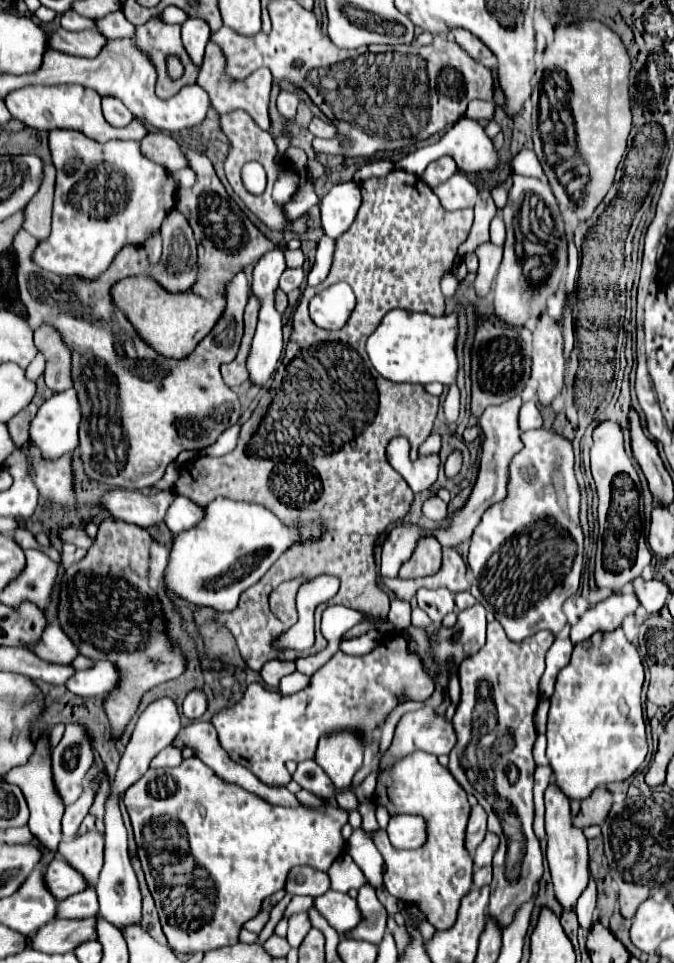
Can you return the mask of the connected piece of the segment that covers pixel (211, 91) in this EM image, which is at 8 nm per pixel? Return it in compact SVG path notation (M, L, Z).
M209 42L207 44L207 50L205 50L205 60L203 60L203 66L201 66L197 84L207 90L209 98L211 98L211 106L219 114L229 114L229 112L235 112L235 110L245 110L257 122L257 126L261 130L269 132L269 128L271 128L269 96L271 96L273 86L273 77L270 70L268 68L262 68L251 74L247 80L233 82L233 80L225 78L223 68L225 68L225 56L223 56L223 52L219 50L219 46L215 46L213 42Z

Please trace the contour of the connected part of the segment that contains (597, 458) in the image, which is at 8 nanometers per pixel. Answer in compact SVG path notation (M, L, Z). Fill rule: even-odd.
M603 422L593 432L591 472L593 472L593 480L595 480L597 496L599 496L599 520L603 522L607 520L607 512L611 504L613 478L619 472L623 472L633 480L635 486L639 486L637 470L625 454L623 430L613 422Z

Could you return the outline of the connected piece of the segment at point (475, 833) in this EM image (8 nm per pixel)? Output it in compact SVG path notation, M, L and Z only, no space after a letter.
M481 804L473 806L471 808L471 816L469 816L469 824L467 824L467 850L473 854L477 844L485 838L485 832L487 832L487 812Z

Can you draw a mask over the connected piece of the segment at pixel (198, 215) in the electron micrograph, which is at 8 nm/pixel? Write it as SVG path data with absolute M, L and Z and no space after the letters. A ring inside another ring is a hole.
M199 186L197 194L195 188L191 190L191 212L189 212L189 220L191 224L197 228L197 236L199 236L199 260L197 260L197 282L179 294L173 294L169 290L165 290L155 278L151 276L131 276L131 278L123 278L115 284L115 290L111 292L115 298L115 304L119 308L123 308L123 312L127 314L127 318L133 322L133 326L137 328L139 336L149 344L155 346L155 350L159 350L159 354L167 356L167 358L185 358L189 356L195 346L211 332L211 328L219 322L219 318L225 312L227 306L227 282L233 280L235 274L239 274L241 270L245 270L247 266L253 266L255 262L259 262L261 256L265 256L269 250L277 248L277 244L273 244L267 236L263 236L255 224L241 212L241 208L229 198L227 192L221 190L223 186Z

